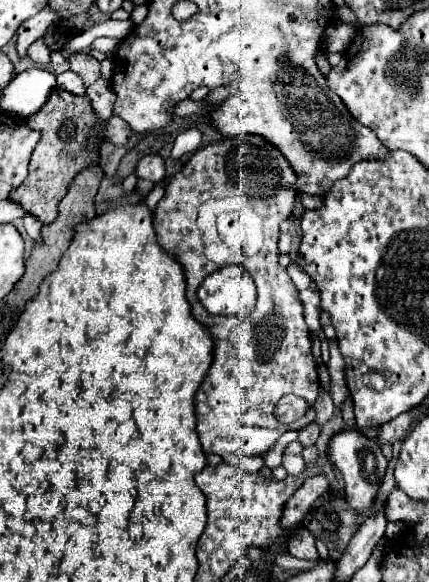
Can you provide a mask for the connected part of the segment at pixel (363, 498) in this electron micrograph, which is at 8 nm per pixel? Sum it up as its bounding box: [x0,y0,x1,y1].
[327,430,387,512]

